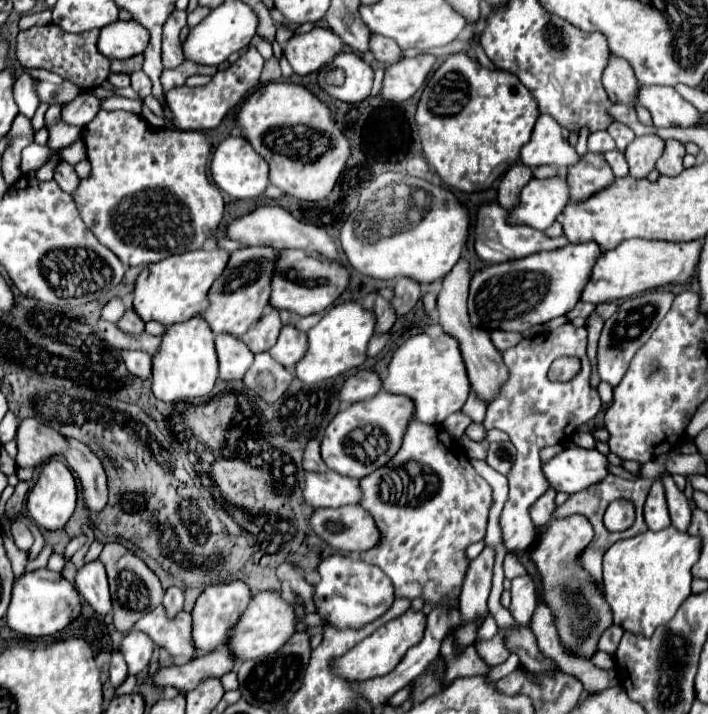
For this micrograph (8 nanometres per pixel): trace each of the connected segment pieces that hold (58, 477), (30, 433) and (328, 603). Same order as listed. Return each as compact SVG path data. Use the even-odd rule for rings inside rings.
M49 460L27 496L27 512L41 530L59 530L67 524L77 504L77 482L71 470Z
M23 420L17 432L17 464L21 468L35 468L45 464L49 458L63 452L63 436L37 420Z
M331 554L319 566L319 582L313 584L313 602L317 606L317 614L323 618L325 624L335 628L363 628L369 622L381 618L393 604L393 584L381 572L381 568L373 564L365 564L361 558L355 556L341 556Z

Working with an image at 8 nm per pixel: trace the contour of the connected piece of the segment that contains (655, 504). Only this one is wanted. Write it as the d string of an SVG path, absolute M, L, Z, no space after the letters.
M659 480L653 482L653 486L649 490L649 496L643 506L643 514L645 514L645 522L647 522L649 530L663 530L671 524L669 512L667 512L667 502L665 502L665 488Z

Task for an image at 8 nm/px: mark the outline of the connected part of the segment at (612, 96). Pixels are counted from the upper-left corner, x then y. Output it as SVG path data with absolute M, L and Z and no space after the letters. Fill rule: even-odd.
M615 56L609 58L609 66L603 72L603 86L607 90L609 100L617 104L635 106L633 100L637 100L639 82L633 74L633 68L625 60Z

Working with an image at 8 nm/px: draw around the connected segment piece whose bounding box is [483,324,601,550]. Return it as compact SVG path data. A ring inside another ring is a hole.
M573 324L559 326L551 332L539 332L533 338L521 340L517 346L503 352L503 360L509 368L509 380L503 384L499 396L489 402L485 428L497 428L511 436L511 442L517 448L517 458L513 468L507 474L509 480L509 498L503 506L499 526L501 538L507 550L527 550L533 544L535 524L529 518L529 506L545 494L549 488L543 472L539 450L543 446L553 446L569 436L575 430L589 422L601 408L601 400L597 388L589 384L591 378L591 364L587 358L587 330L575 328ZM559 356L579 356L581 358L581 372L571 382L551 382L547 378L549 364Z

